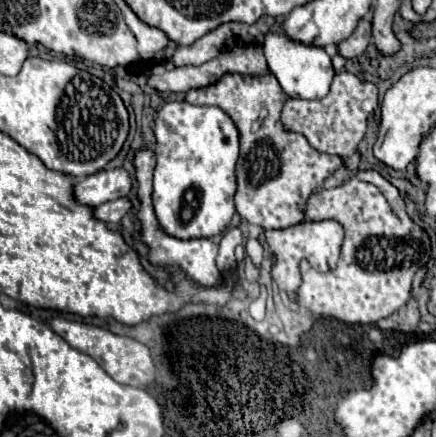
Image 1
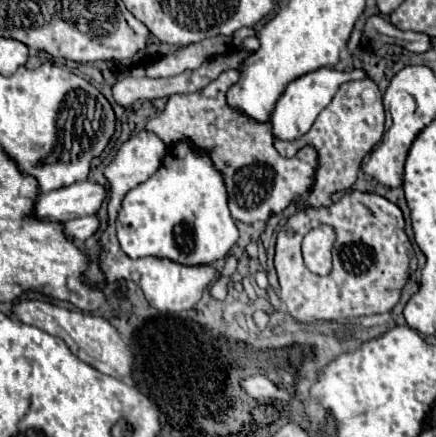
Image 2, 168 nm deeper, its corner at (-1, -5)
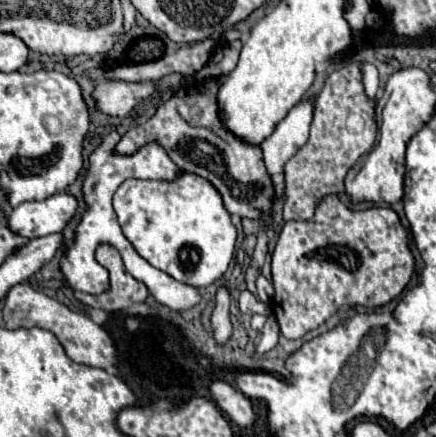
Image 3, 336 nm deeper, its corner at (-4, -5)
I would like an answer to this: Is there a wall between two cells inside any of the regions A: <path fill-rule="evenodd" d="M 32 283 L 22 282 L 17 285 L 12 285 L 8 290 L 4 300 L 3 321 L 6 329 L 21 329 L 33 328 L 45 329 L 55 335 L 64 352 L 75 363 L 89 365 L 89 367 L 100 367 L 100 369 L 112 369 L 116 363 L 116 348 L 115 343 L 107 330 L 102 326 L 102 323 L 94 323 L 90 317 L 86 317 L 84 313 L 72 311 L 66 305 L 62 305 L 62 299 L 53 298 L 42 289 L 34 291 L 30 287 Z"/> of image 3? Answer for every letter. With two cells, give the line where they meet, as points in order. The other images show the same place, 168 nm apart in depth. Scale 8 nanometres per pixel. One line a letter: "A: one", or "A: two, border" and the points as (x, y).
A: one

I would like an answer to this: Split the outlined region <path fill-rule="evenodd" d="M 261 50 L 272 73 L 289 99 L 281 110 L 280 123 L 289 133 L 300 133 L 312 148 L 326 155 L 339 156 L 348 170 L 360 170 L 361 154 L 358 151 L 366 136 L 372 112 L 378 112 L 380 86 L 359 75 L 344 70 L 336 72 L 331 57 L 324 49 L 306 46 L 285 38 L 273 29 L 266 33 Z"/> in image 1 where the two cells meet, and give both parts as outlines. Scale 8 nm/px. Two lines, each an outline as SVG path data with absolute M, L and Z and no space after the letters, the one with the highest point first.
M272 29L266 33L261 50L265 56L265 62L268 63L269 73L278 79L289 99L320 100L330 93L330 87L337 72L332 67L331 57L324 49L293 42L285 38L284 34Z
M338 71L326 97L320 100L286 100L281 110L280 123L285 131L304 135L310 146L319 152L339 156L348 170L360 170L362 153L358 151L358 147L364 142L362 138L366 136L372 112L378 112L381 98L381 90L378 94L379 88L380 86L359 75Z

